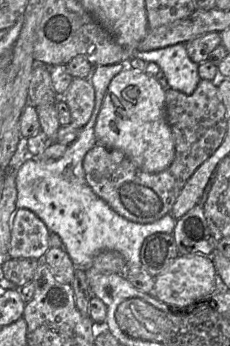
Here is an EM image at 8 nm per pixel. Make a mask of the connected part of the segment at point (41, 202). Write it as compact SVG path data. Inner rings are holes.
M122 63L94 66L89 76L95 91L95 106L88 123L78 138L68 145L64 155L54 162L42 162L28 157L18 168L16 175L16 207L33 211L62 239L64 249L76 268L87 269L94 258L103 251L115 250L122 254L128 267L141 267L140 250L144 240L156 233L173 234L176 221L171 213L152 223L132 222L115 212L89 186L85 178L83 160L97 144L95 123L103 98L111 80L124 70Z

